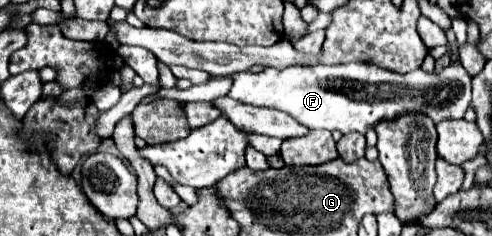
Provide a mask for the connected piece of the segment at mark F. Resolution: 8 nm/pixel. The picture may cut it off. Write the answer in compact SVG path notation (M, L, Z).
M346 63L286 69L268 67L260 73L242 71L230 77L232 89L228 97L248 105L280 109L308 129L338 129L342 133L366 133L366 127L374 127L382 119L394 119L402 111L422 111L430 115L434 123L450 117L462 119L472 101L472 77L458 63L448 65L440 73L424 73L422 69L416 69L400 75L364 63Z

